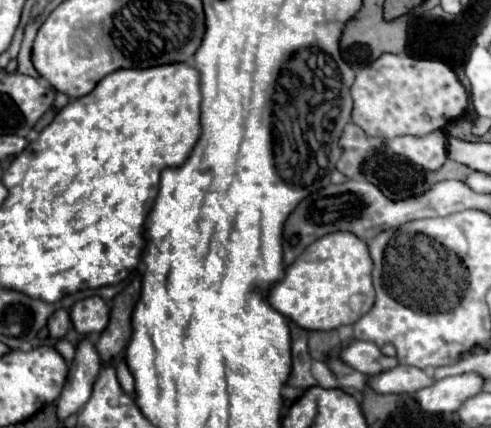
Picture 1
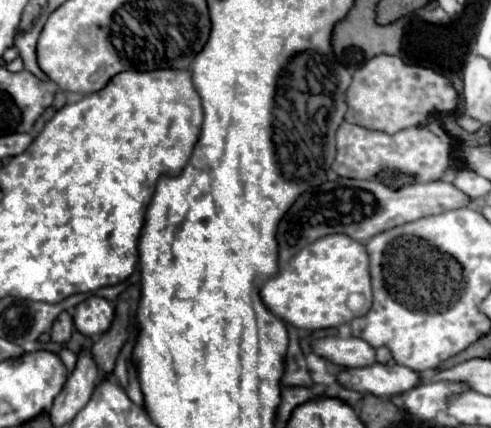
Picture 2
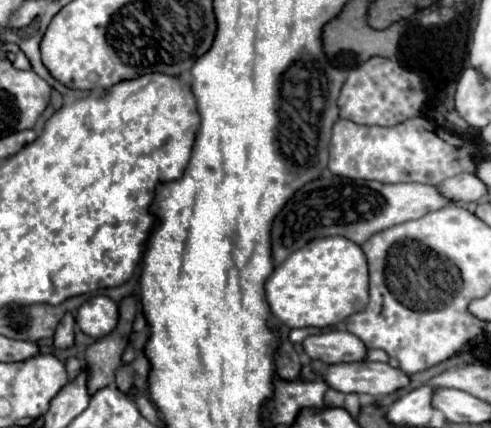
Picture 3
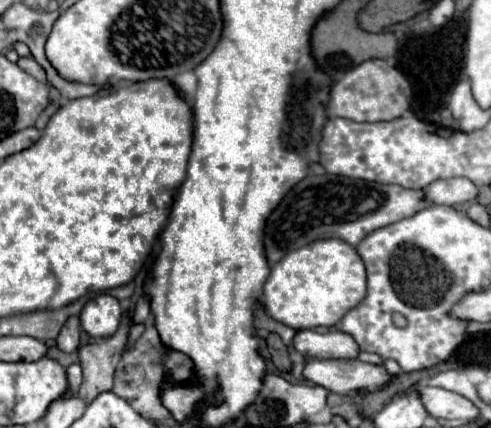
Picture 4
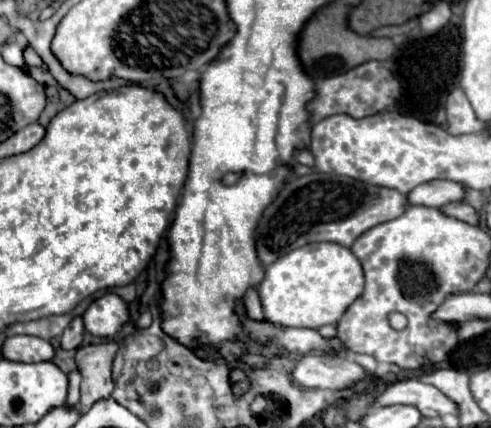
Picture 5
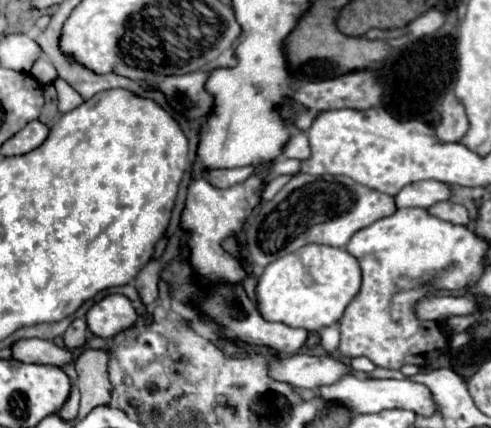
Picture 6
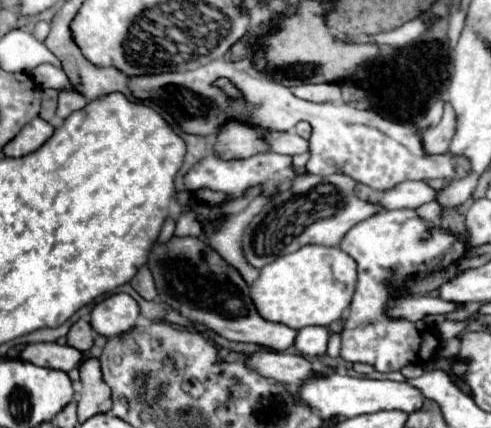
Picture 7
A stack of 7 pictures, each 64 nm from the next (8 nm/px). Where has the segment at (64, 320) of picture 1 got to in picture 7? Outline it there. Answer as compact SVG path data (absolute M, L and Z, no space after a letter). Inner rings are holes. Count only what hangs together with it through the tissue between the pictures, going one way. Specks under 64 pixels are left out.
M78 320L70 332L68 332L68 346L80 350L80 352L88 352L94 346L94 338L92 338L92 326L88 320Z

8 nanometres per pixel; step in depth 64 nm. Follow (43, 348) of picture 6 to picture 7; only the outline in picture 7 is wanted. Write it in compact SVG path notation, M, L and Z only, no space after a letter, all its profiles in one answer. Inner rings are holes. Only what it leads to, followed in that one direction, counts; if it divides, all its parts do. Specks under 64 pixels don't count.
M40 342L40 344L30 344L20 354L20 358L26 362L32 362L36 366L70 372L72 368L76 368L82 362L84 354L72 346L60 346L56 342Z

